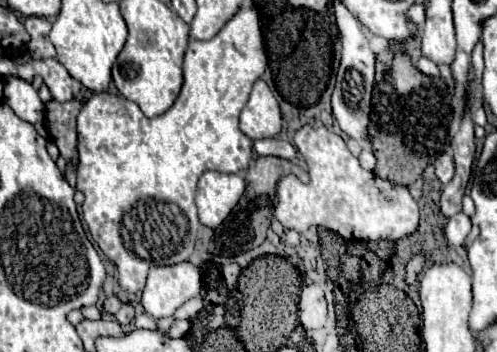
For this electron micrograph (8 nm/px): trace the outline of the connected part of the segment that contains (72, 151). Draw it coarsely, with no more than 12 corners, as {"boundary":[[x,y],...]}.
{"boundary":[[49,101],[49,137],[77,165],[75,119],[81,101]]}

